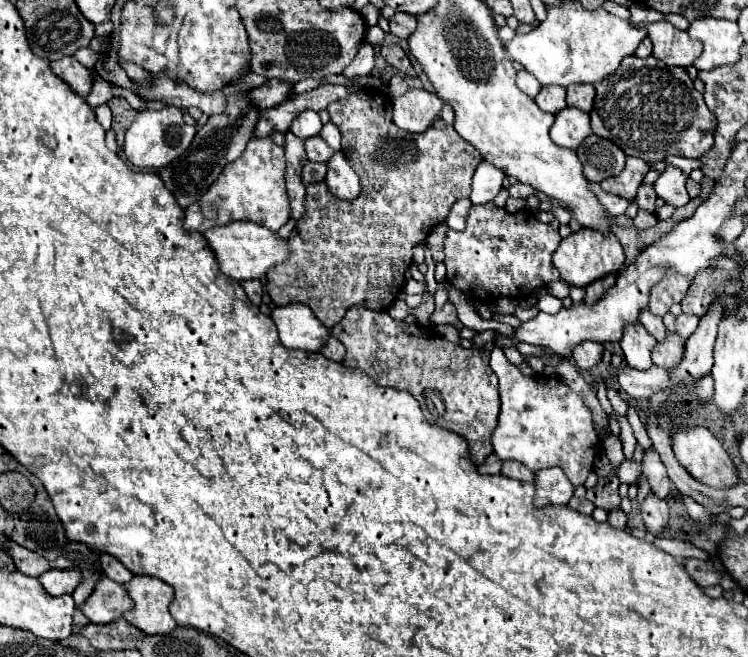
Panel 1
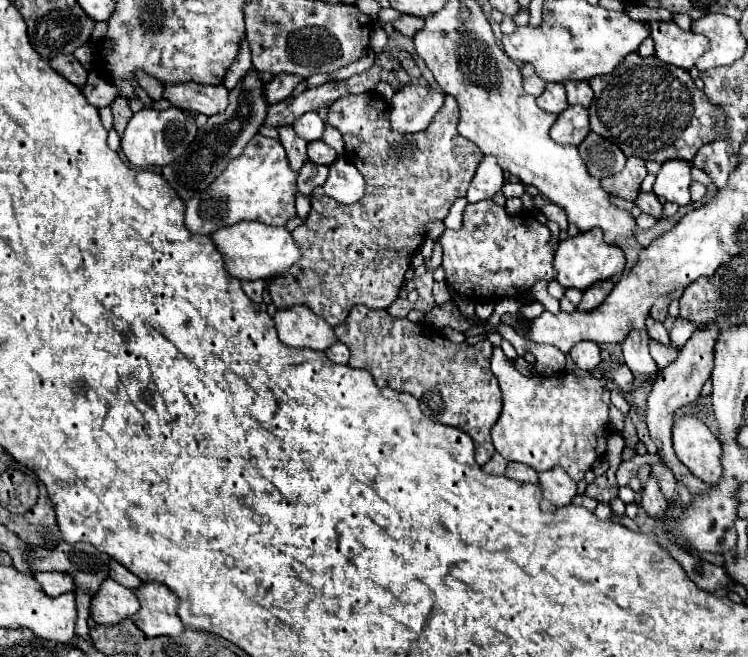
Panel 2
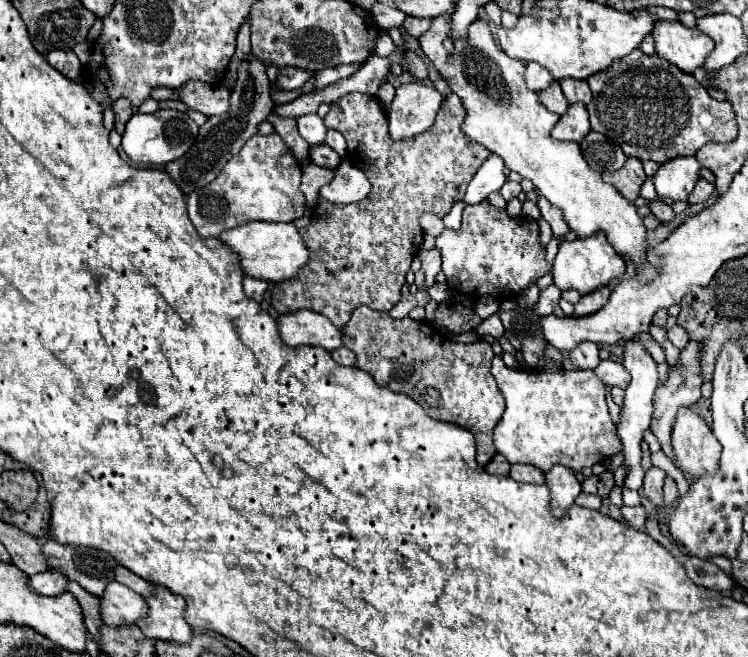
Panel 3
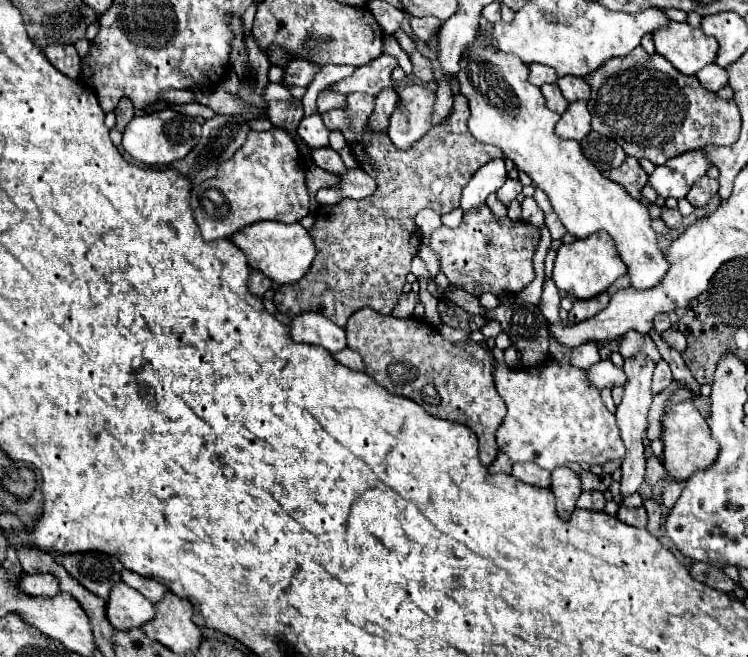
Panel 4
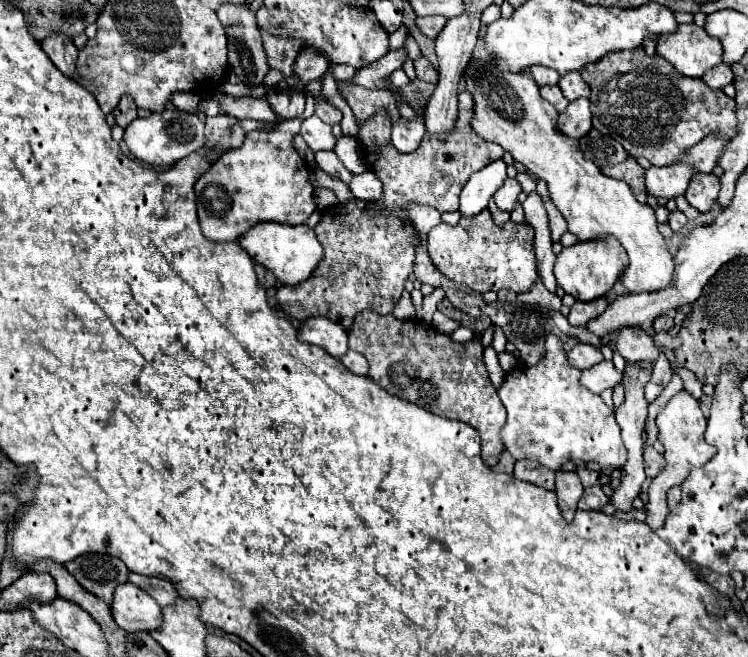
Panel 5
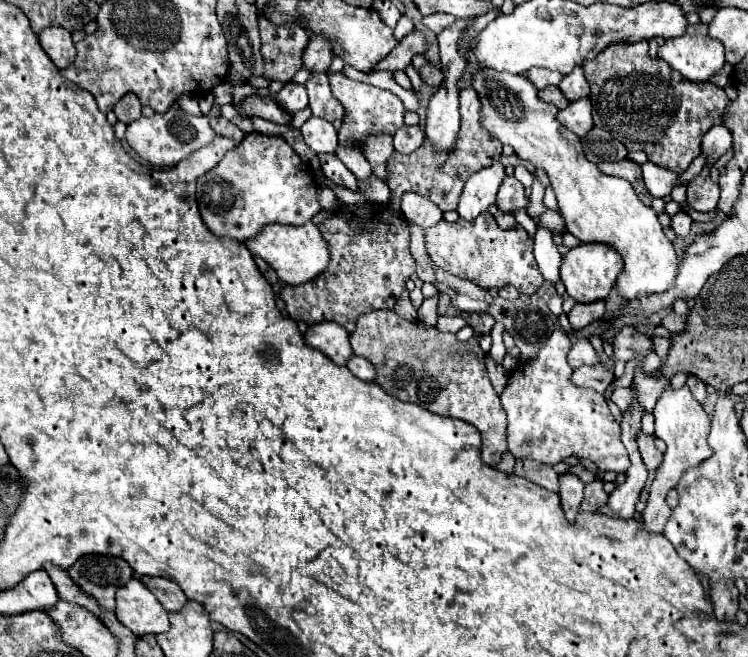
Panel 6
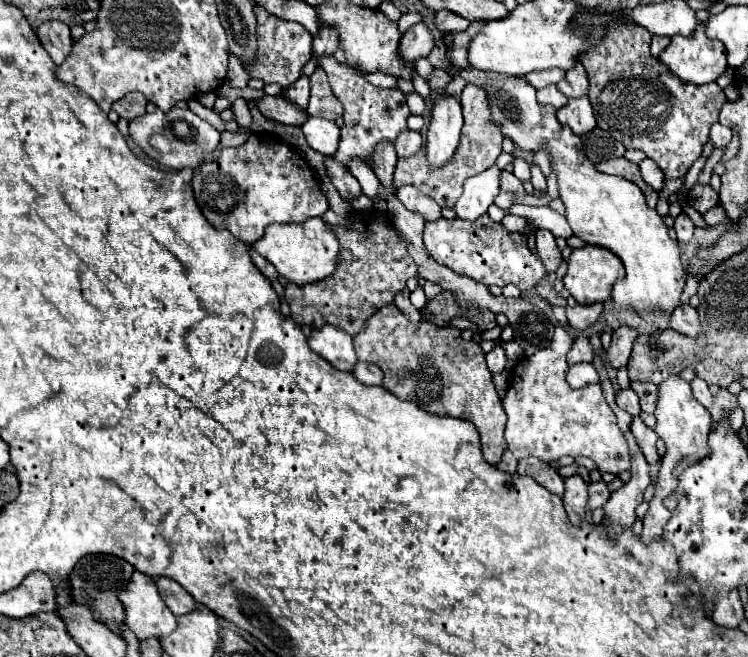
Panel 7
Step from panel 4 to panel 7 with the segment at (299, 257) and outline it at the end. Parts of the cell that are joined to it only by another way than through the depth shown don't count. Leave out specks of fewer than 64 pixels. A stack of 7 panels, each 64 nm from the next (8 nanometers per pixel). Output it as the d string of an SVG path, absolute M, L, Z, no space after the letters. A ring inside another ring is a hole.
M312 218L304 224L270 224L264 236L252 244L252 250L260 252L280 276L294 284L318 282L330 276L338 264L338 248L336 236L332 236L330 226L322 218Z

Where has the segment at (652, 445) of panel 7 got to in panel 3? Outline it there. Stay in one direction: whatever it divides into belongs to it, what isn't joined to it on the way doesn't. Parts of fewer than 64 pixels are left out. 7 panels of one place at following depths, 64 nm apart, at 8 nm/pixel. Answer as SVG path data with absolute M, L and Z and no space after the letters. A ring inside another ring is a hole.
M650 468L644 476L644 498L650 500L654 504L654 508L662 508L664 500L662 500L662 484L664 484L664 476L666 472L660 468Z

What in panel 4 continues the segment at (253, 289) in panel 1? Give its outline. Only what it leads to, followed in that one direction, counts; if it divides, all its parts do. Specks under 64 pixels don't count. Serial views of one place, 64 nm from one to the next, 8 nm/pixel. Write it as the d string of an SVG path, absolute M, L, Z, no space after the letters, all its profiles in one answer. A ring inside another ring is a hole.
M252 270L252 272L250 272L250 278L248 278L248 290L250 290L254 296L262 298L264 292L270 288L270 284L272 284L272 280L266 278L266 276L262 276L258 270Z

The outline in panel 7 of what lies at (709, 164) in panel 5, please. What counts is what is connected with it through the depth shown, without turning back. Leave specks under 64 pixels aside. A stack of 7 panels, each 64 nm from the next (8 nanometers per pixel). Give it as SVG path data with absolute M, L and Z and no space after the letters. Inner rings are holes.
M714 124L712 130L710 130L710 142L714 148L726 148L728 142L732 140L732 130L728 126L722 126L722 124ZM646 158L646 160L640 164L640 170L642 170L642 178L644 178L644 182L646 182L648 186L652 186L652 190L656 190L656 192L660 194L662 188L664 188L666 176L664 176L664 172L658 168L658 164L654 164L652 160Z

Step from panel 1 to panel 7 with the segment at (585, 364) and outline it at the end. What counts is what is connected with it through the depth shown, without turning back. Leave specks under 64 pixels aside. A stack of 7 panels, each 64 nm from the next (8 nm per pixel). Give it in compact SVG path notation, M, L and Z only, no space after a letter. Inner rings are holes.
M584 336L576 338L574 346L568 352L568 364L574 366L574 364L580 364L580 362L592 362L592 358L594 358L594 350L592 350L590 340L584 338Z

